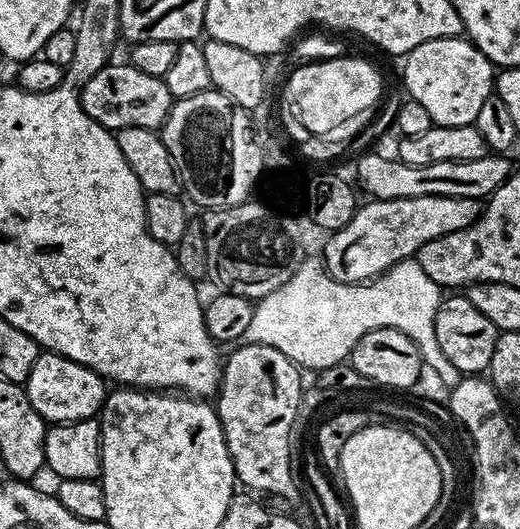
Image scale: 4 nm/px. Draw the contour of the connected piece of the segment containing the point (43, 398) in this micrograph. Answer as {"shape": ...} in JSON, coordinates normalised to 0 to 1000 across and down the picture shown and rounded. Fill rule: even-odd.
{"shape":[[[94,664],[75,665],[46,726],[54,754],[62,754],[62,769],[77,777],[90,800],[169,796],[187,790],[196,779],[196,764],[204,758],[208,741],[206,722],[192,707],[123,671]]]}

